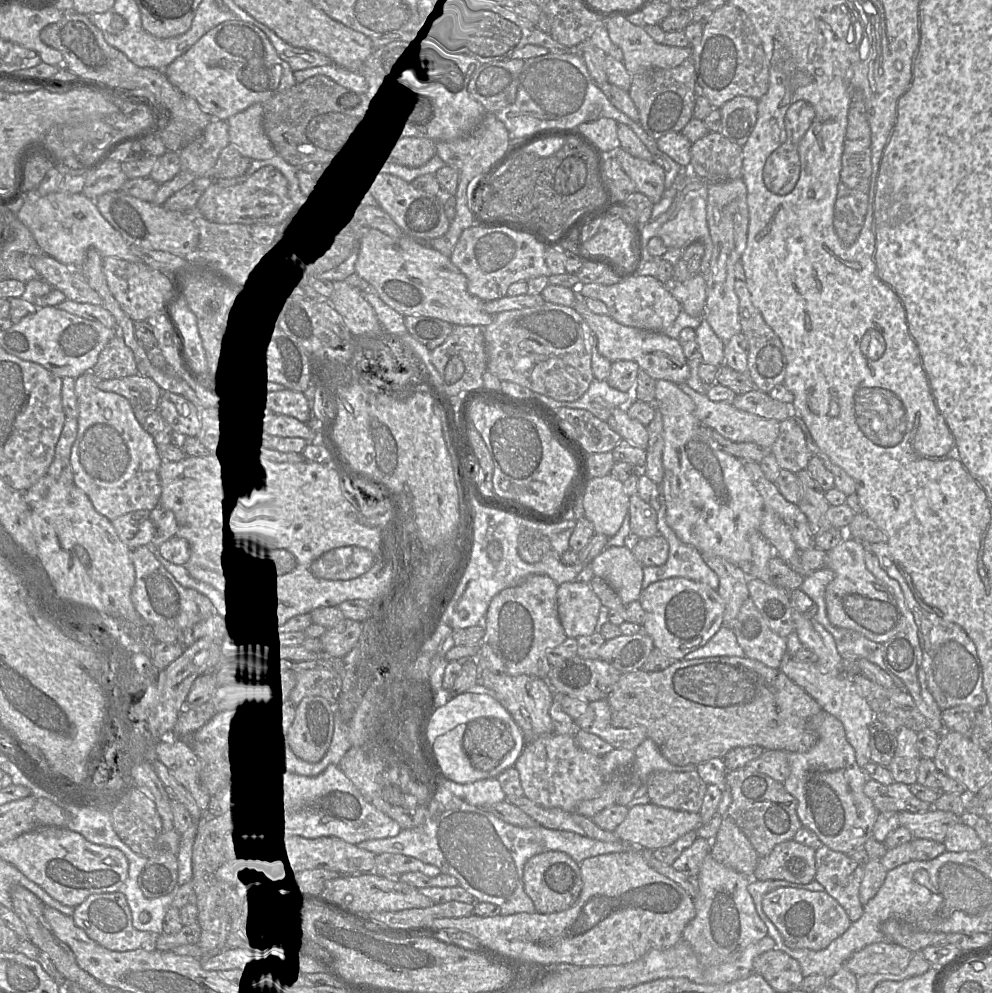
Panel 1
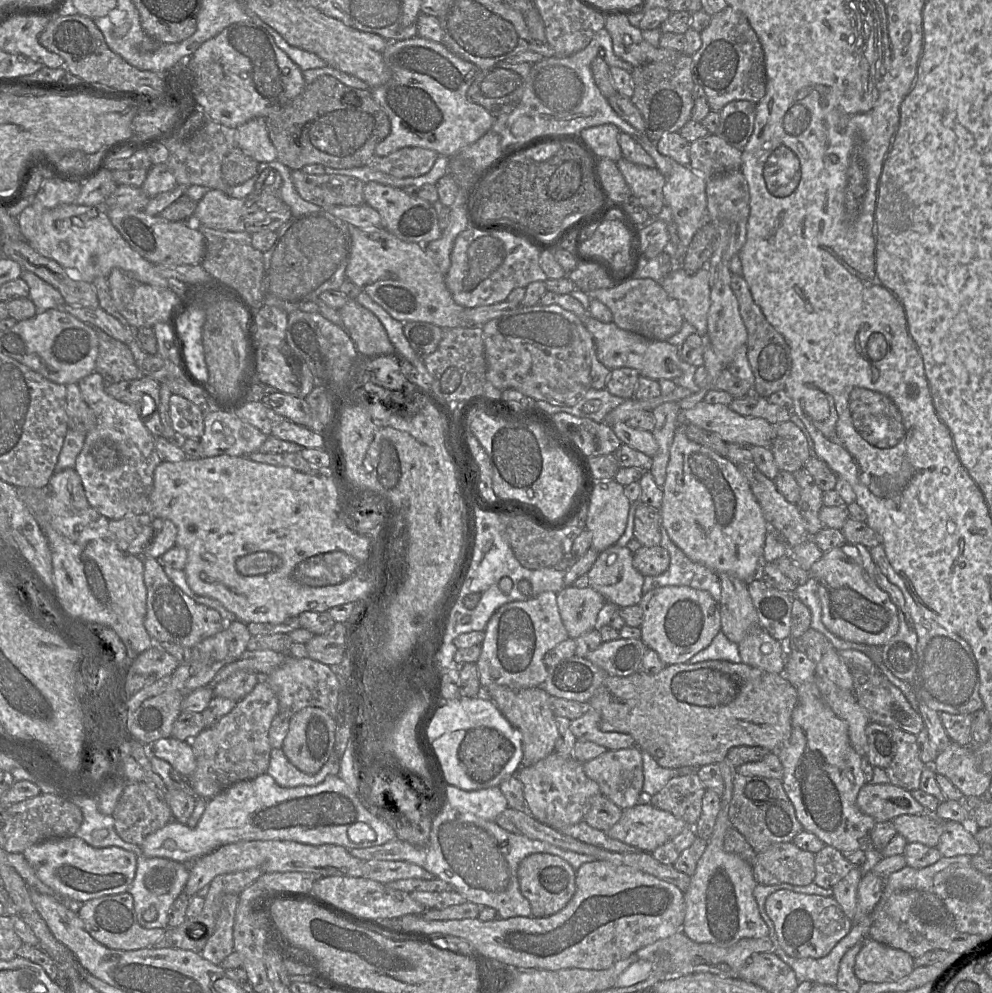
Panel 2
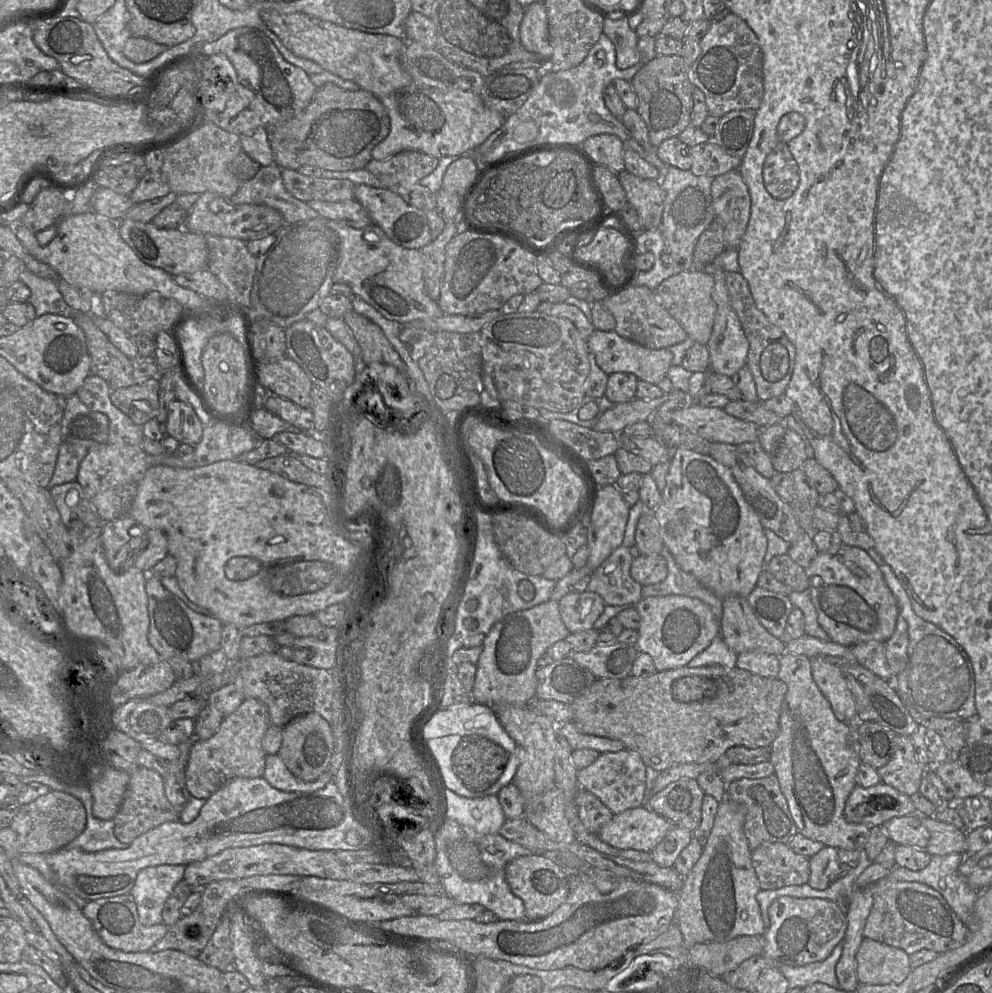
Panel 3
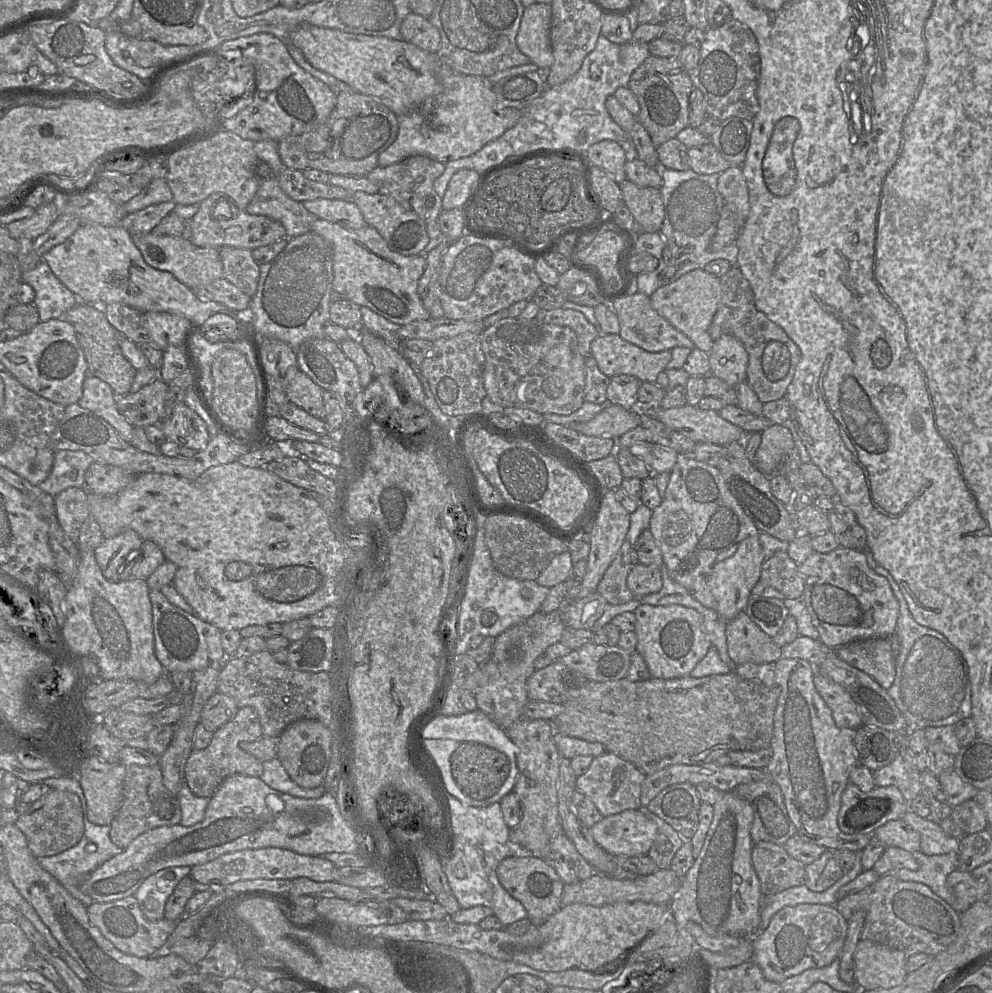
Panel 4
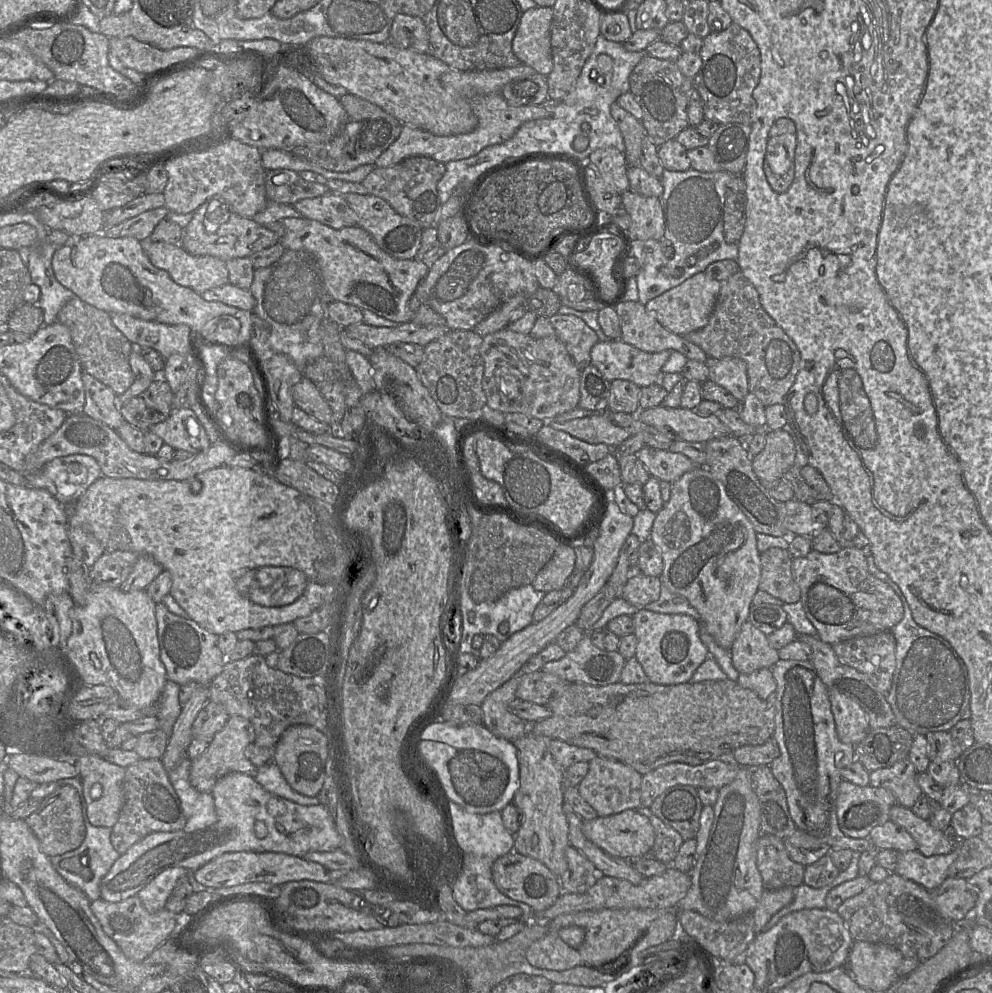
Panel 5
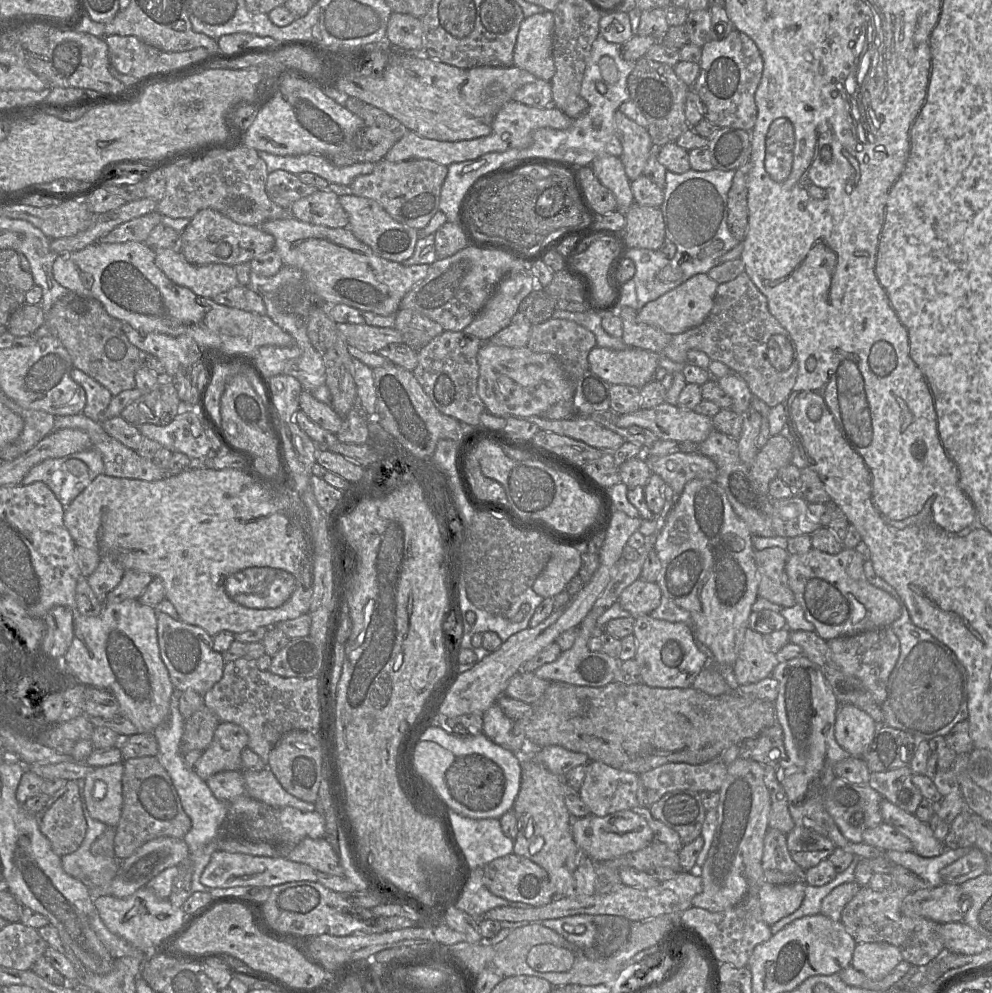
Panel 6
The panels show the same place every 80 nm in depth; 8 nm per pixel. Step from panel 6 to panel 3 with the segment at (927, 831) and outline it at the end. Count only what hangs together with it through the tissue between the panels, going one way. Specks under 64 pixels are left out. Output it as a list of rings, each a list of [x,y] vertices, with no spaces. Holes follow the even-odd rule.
[[[921,817],[922,825],[929,832],[926,851],[930,855],[964,854],[966,851],[966,830],[960,830],[951,824],[934,817]]]

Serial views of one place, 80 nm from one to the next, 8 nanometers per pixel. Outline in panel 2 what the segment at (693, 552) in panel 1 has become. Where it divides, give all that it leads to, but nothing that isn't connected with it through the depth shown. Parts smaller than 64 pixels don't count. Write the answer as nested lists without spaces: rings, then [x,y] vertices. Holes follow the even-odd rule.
[[[660,520],[660,545],[670,555],[669,567],[657,576],[644,576],[642,593],[665,586],[689,586],[708,592],[714,600],[720,601],[721,585],[718,575],[706,566],[689,559],[669,538]]]

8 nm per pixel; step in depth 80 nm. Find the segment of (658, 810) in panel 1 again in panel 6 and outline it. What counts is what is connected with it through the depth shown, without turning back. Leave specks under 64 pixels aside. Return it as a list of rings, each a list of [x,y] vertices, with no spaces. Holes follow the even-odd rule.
[[[621,810],[603,817],[589,814],[573,818],[573,839],[583,855],[595,862],[608,861],[641,850],[654,841],[654,834],[646,819],[632,810]]]

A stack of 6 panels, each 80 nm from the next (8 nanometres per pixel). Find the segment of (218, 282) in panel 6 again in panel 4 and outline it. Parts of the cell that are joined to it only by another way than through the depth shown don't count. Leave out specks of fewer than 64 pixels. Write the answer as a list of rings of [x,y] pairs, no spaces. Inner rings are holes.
[[[152,232],[132,234],[131,236],[148,265],[161,271],[170,272],[190,289],[205,286],[223,277],[223,265],[217,248],[198,247],[186,236],[163,236],[155,235]]]

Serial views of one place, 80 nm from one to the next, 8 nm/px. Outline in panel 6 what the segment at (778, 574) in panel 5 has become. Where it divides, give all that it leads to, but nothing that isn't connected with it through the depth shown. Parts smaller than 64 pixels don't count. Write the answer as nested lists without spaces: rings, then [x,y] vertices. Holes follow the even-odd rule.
[[[780,547],[754,552],[759,576],[758,596],[781,607],[793,607],[796,604],[785,572],[789,555],[787,550]]]

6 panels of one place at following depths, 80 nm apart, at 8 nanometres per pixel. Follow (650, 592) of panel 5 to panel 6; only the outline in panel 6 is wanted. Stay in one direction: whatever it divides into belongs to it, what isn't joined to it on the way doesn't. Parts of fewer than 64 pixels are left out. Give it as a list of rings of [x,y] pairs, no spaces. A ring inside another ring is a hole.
[[[639,578],[622,591],[618,602],[630,616],[637,618],[649,615],[660,605],[661,598],[662,592],[656,582],[646,582]]]

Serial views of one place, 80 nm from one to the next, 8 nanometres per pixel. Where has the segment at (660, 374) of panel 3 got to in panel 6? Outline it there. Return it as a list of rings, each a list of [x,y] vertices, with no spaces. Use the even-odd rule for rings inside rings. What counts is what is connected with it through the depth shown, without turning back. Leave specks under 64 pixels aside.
[[[595,346],[588,354],[589,369],[613,384],[642,388],[654,379],[662,353],[628,347],[613,350]]]

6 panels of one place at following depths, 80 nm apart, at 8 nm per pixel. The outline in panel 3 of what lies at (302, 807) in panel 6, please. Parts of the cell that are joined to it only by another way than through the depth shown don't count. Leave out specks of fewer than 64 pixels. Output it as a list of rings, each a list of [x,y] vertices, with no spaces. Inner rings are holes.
[[[278,754],[267,755],[265,770],[262,776],[271,786],[284,792],[312,793],[324,788],[333,780],[329,771],[324,772],[318,779],[305,782],[295,777],[285,766]]]

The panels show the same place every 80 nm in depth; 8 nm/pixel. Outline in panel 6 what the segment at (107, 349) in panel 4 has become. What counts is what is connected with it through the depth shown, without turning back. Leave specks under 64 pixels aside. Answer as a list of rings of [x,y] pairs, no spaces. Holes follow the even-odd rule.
[[[69,291],[53,304],[46,315],[46,325],[49,333],[57,337],[68,351],[73,367],[80,369],[107,388],[112,396],[116,396],[122,391],[136,388],[135,373],[139,367],[143,366],[144,353],[134,346],[124,334],[122,322],[110,316],[99,301],[92,297]]]

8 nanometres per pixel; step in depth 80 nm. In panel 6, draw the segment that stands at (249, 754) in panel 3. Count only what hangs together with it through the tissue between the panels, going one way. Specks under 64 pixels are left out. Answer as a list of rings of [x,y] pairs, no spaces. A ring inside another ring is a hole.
[[[220,722],[194,771],[204,781],[219,772],[244,771],[241,752],[247,746],[248,740],[248,735],[241,726],[231,722]]]

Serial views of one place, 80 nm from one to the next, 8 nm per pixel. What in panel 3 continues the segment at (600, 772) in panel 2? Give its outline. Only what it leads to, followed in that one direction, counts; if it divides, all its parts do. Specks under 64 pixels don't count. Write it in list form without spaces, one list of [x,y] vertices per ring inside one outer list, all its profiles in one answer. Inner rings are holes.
[[[632,750],[601,753],[591,765],[577,771],[576,779],[580,788],[594,794],[614,815],[641,807],[647,800],[646,766]]]

